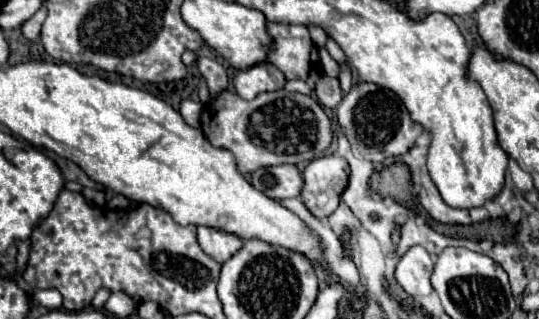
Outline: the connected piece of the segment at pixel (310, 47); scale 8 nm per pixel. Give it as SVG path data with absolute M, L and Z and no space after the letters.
M267 24L267 32L273 38L269 46L267 60L277 66L287 80L305 80L313 90L315 98L315 82L321 76L321 62L317 46L309 36L305 26L287 26L287 24Z

